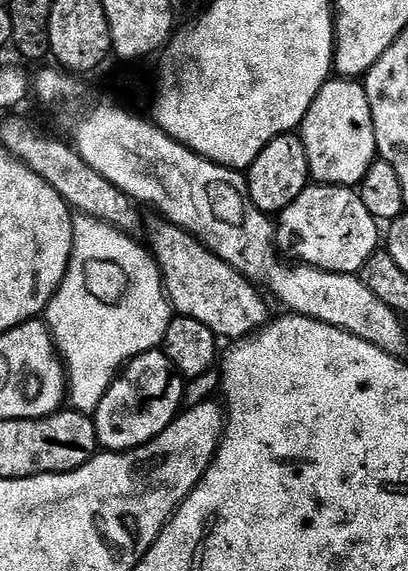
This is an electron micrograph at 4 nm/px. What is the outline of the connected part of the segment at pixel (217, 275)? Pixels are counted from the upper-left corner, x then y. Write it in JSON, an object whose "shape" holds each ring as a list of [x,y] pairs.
{"shape":[[[167,221],[161,223],[150,242],[150,251],[160,267],[160,277],[176,315],[194,317],[194,321],[202,321],[202,325],[221,340],[231,341],[247,340],[269,322],[268,307],[256,292],[259,291],[257,284],[226,265],[222,257],[205,247],[189,231]]]}

